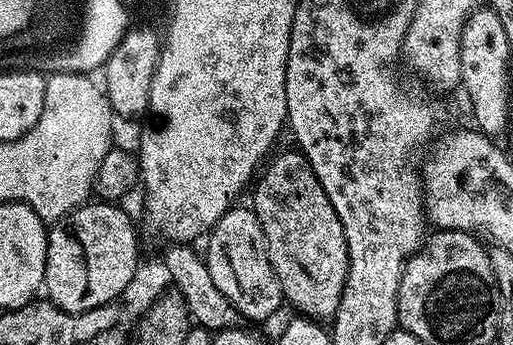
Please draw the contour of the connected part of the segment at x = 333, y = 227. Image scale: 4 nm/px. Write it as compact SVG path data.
M292 150L280 156L272 155L269 163L262 169L255 188L255 204L253 211L261 222L261 230L265 234L269 262L275 271L275 277L283 291L283 299L288 305L295 307L296 313L310 319L327 322L334 317L337 306L341 302L341 294L347 277L347 239L341 226L341 218L337 218L337 210L329 202L329 194L317 182L317 174L313 174L313 166L302 152Z

